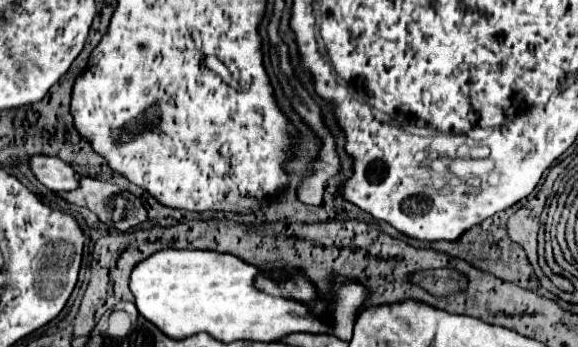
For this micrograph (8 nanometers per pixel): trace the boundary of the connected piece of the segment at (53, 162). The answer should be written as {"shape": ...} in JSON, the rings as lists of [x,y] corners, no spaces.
{"shape":[[[47,155],[29,157],[29,167],[39,179],[39,183],[43,183],[51,191],[71,191],[77,187],[75,171],[57,157]]]}

